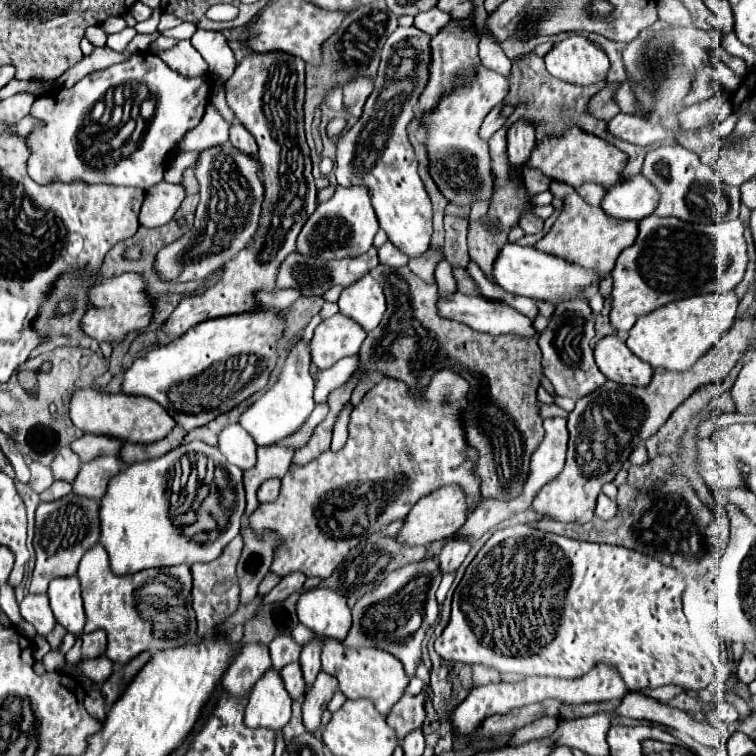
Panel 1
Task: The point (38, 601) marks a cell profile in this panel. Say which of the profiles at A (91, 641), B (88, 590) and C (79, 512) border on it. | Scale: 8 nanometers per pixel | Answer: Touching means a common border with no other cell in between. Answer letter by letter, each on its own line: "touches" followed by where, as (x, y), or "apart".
A: apart
B: apart
C: touches (37, 593)

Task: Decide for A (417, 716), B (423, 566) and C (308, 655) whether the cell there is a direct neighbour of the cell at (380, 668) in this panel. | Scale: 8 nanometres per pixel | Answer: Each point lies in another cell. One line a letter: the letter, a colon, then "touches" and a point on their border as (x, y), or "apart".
A: touches (393, 705)
B: touches (384, 651)
C: touches (319, 656)

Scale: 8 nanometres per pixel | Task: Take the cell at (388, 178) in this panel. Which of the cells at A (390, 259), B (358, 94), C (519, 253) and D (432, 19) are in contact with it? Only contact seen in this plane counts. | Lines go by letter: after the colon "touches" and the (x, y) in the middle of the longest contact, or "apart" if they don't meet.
A: touches (399, 249)
B: touches (367, 98)
C: apart
D: touches (422, 31)

